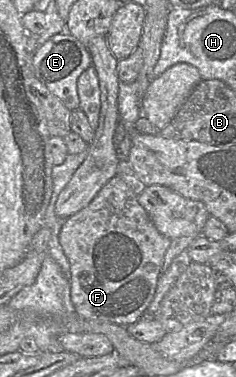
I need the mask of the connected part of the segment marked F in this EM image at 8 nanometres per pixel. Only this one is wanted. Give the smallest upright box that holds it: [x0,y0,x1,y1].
[59,177,170,326]

